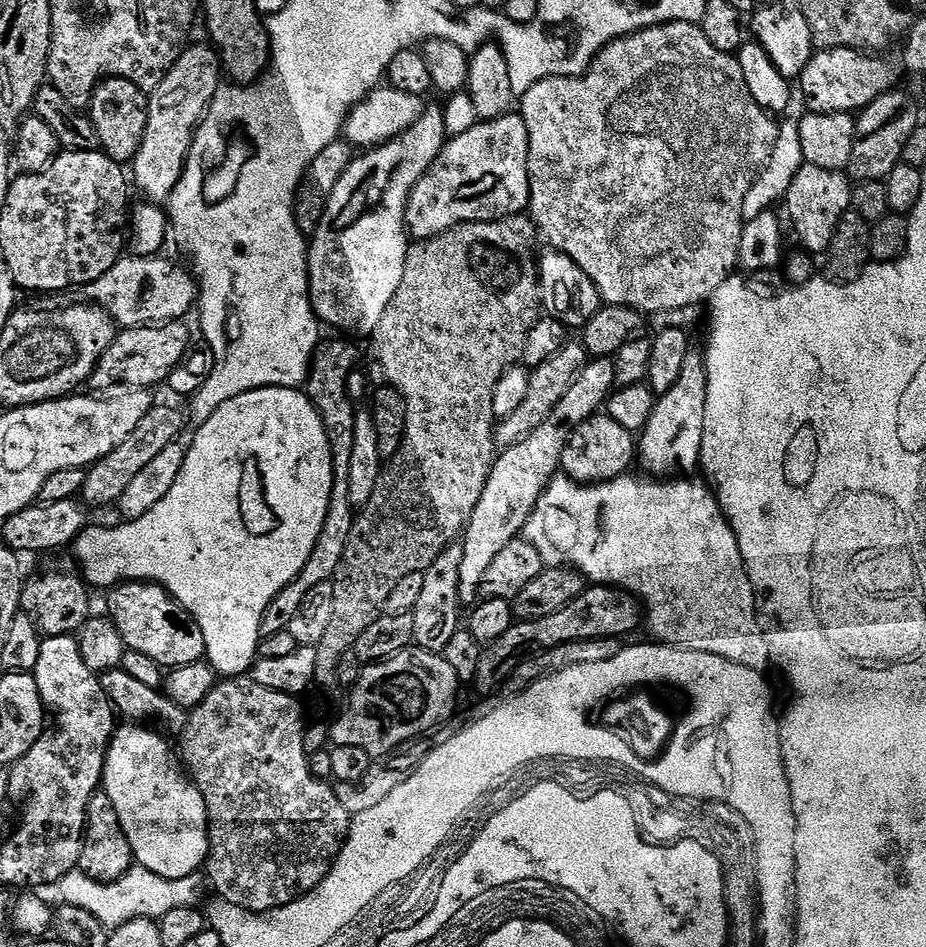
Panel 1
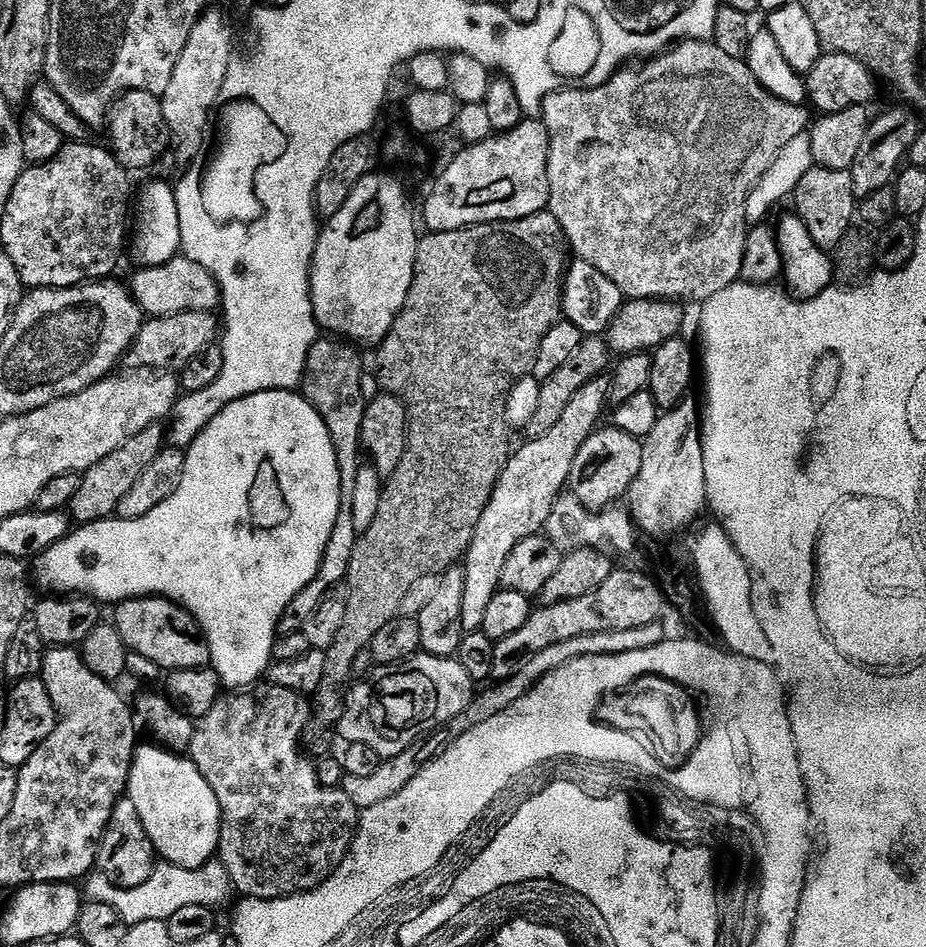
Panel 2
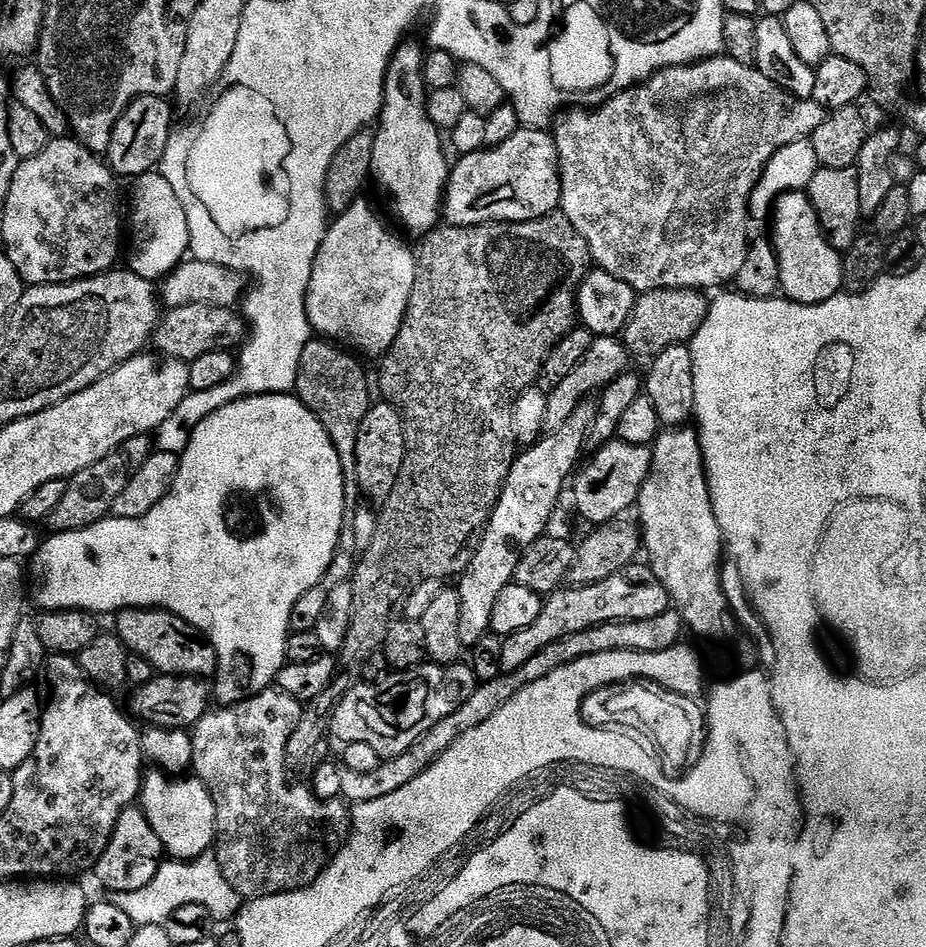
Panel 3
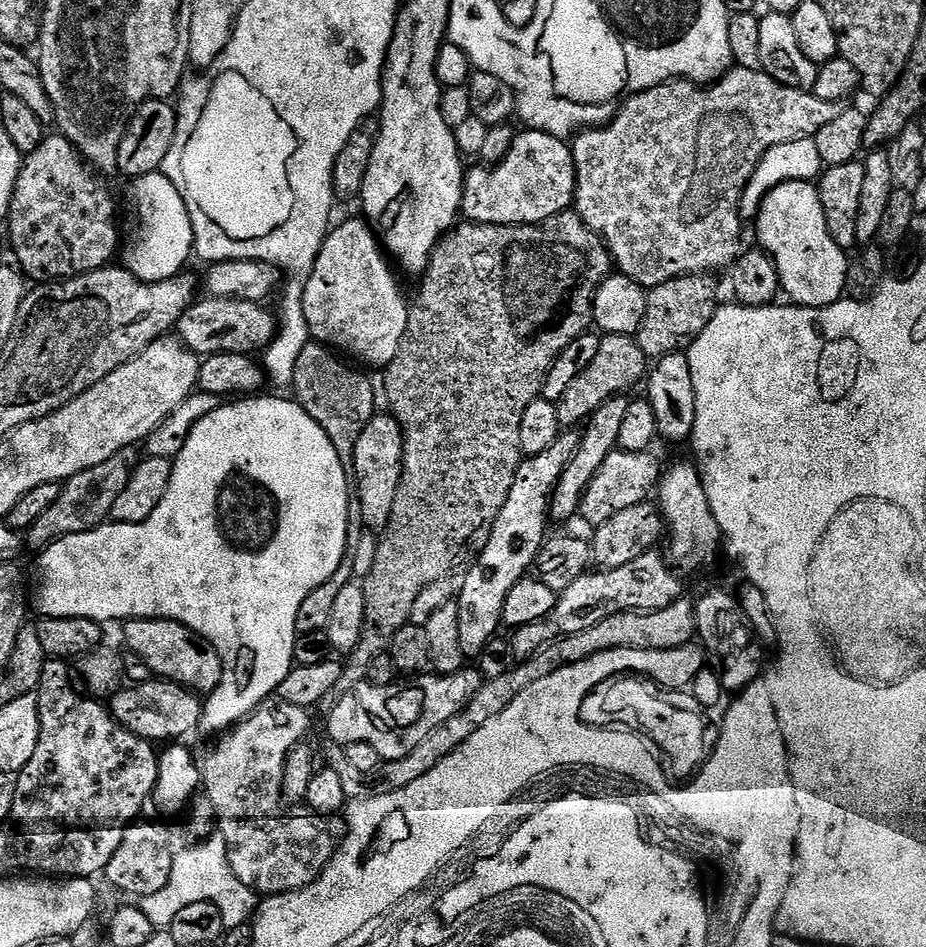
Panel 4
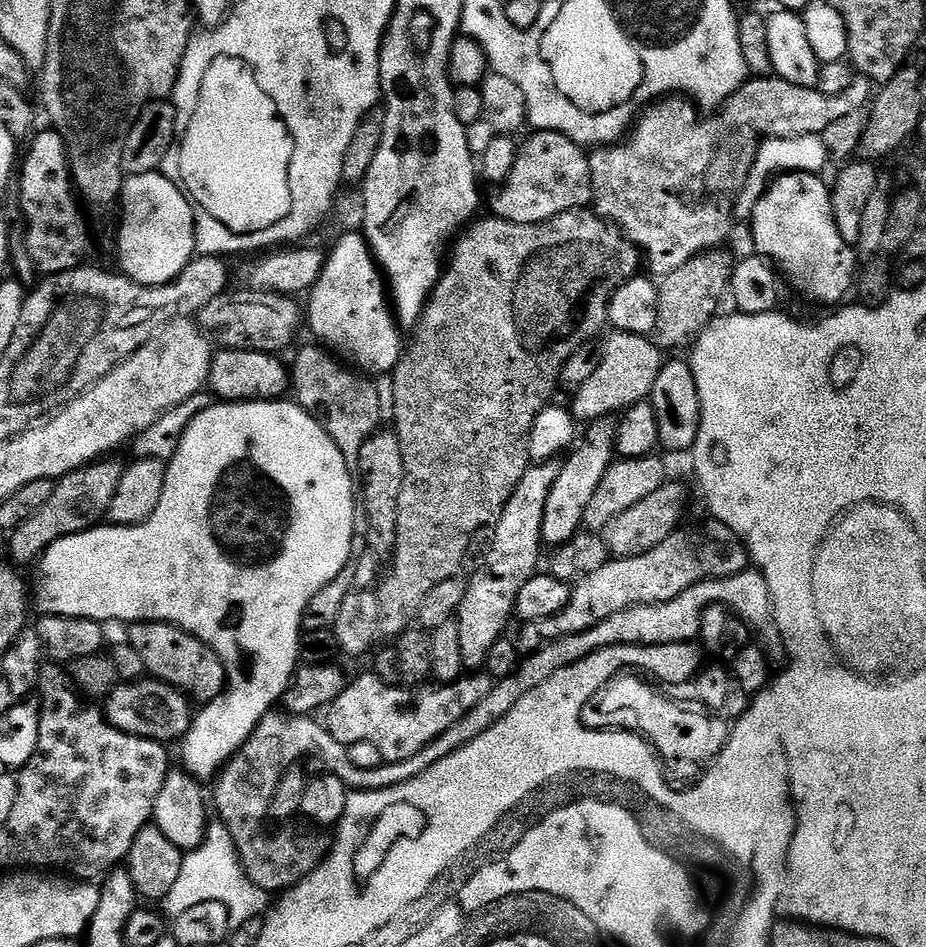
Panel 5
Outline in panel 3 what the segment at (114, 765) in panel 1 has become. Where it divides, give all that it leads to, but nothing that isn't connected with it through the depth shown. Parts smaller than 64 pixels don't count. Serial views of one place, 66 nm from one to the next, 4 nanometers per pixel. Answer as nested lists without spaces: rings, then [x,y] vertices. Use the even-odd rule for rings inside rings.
[[[160,770],[144,777],[138,797],[150,826],[161,839],[165,853],[177,860],[196,860],[216,843],[216,807],[210,790],[195,778],[173,778]]]

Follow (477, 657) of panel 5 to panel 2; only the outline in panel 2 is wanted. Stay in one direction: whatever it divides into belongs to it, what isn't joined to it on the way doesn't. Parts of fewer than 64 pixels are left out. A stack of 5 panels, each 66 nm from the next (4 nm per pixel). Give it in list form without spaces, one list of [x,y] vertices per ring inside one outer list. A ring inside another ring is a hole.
[[[607,375],[594,378],[570,398],[570,406],[546,434],[529,439],[509,455],[506,466],[494,486],[494,494],[478,518],[474,538],[463,561],[466,594],[462,594],[462,626],[465,633],[481,631],[490,600],[502,588],[504,567],[510,552],[522,538],[537,535],[547,525],[554,502],[568,488],[570,466],[578,454],[578,446],[601,427],[604,408],[609,407],[610,379]]]

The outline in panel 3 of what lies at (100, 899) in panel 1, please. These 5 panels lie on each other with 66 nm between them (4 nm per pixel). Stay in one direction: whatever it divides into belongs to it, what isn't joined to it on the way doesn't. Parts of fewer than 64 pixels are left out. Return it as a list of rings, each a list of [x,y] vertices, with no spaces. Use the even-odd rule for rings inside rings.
[[[212,854],[199,856],[196,860],[169,859],[161,863],[153,881],[145,889],[135,890],[134,893],[115,894],[114,901],[136,926],[164,925],[170,914],[174,914],[174,910],[191,904],[206,906],[206,910],[210,910],[213,921],[232,920],[240,904],[242,905],[242,897],[234,890],[234,886],[230,886],[230,882],[226,882],[220,864]]]

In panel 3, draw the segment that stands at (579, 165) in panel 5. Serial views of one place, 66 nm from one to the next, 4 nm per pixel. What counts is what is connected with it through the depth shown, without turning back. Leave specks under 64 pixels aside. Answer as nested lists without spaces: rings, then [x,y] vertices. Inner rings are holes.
[[[521,126],[514,138],[457,161],[451,165],[442,201],[442,216],[449,225],[517,224],[541,220],[560,207],[560,159],[551,131]]]

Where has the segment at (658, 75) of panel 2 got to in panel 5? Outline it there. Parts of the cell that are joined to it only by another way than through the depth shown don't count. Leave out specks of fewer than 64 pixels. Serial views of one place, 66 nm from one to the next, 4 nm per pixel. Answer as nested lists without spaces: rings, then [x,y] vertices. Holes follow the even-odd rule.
[[[857,75],[851,86],[837,96],[822,94],[816,87],[794,86],[794,82],[779,78],[752,78],[737,88],[715,114],[701,114],[697,105],[683,95],[665,96],[649,103],[639,113],[638,119],[623,139],[597,147],[589,155],[588,166],[592,175],[591,203],[594,211],[597,216],[607,220],[609,225],[616,227],[617,224],[621,228],[619,231],[623,239],[639,249],[646,268],[648,264],[647,271],[653,277],[669,276],[674,270],[678,270],[678,266],[686,266],[686,262],[690,262],[700,253],[719,249],[723,245],[720,243],[731,234],[736,199],[748,183],[757,159],[756,143],[763,136],[772,136],[773,141],[793,140],[799,136],[820,136],[826,126],[830,126],[830,122],[845,114],[861,111],[873,96],[872,81],[861,75]]]

